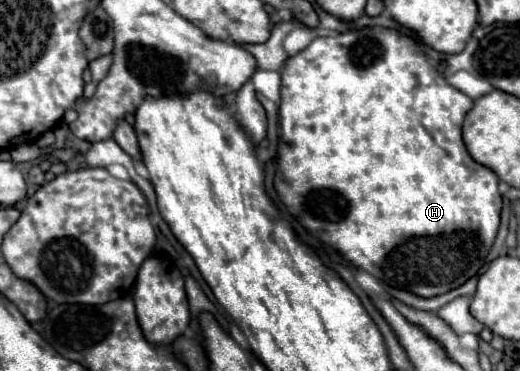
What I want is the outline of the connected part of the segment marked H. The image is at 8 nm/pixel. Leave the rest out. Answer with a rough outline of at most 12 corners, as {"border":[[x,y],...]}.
{"border":[[390,28],[282,68],[274,187],[384,284],[482,268],[472,100]]}

